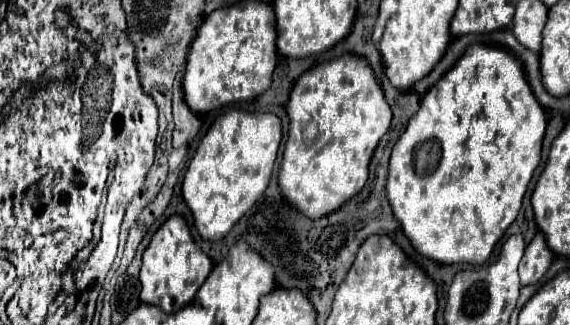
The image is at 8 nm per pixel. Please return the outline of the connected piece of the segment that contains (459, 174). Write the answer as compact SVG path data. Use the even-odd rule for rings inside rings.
M474 43L466 49L466 53L456 61L456 65L424 95L418 113L408 121L406 131L400 135L400 139L396 141L392 155L390 155L390 167L388 167L388 181L386 181L386 195L390 201L390 207L394 211L394 217L402 223L404 235L410 239L412 247L436 261L436 263L444 263L444 265L454 265L454 263L470 263L470 265L482 265L488 261L494 245L502 239L504 231L508 229L508 225L516 219L520 205L522 205L522 197L528 189L528 183L532 179L534 169L540 163L540 151L542 151L542 137L546 131L546 115L544 109L540 107L540 103L536 101L526 77L524 77L524 69L520 65L520 61L516 61L516 57L512 57L510 53L502 51L502 49L494 49L488 45L480 45Z

